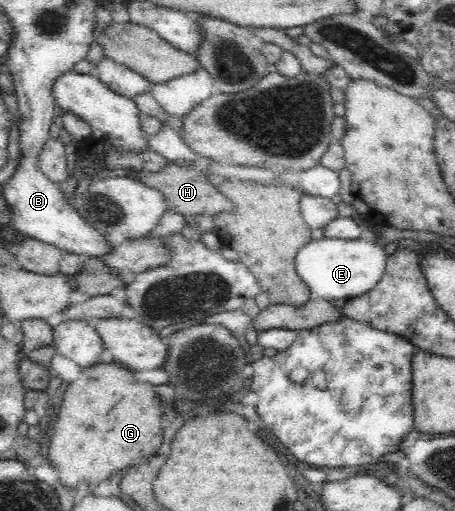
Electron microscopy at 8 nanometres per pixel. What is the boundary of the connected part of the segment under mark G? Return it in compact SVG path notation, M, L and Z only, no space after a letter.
M98 360L94 365L81 369L77 378L66 385L65 395L53 426L54 434L52 434L52 438L50 438L48 458L55 467L55 470L58 470L60 478L62 478L62 484L68 486L68 488L78 486L78 480L86 480L88 484L98 484L98 482L108 481L112 474L116 474L116 472L120 472L120 470L125 470L132 466L134 460L144 458L144 456L150 456L150 454L156 454L160 448L160 444L163 442L163 431L160 429L160 422L162 422L160 400L158 400L154 388L152 388L149 383L137 382L128 367L120 364L114 365L114 363L105 363L105 361Z

